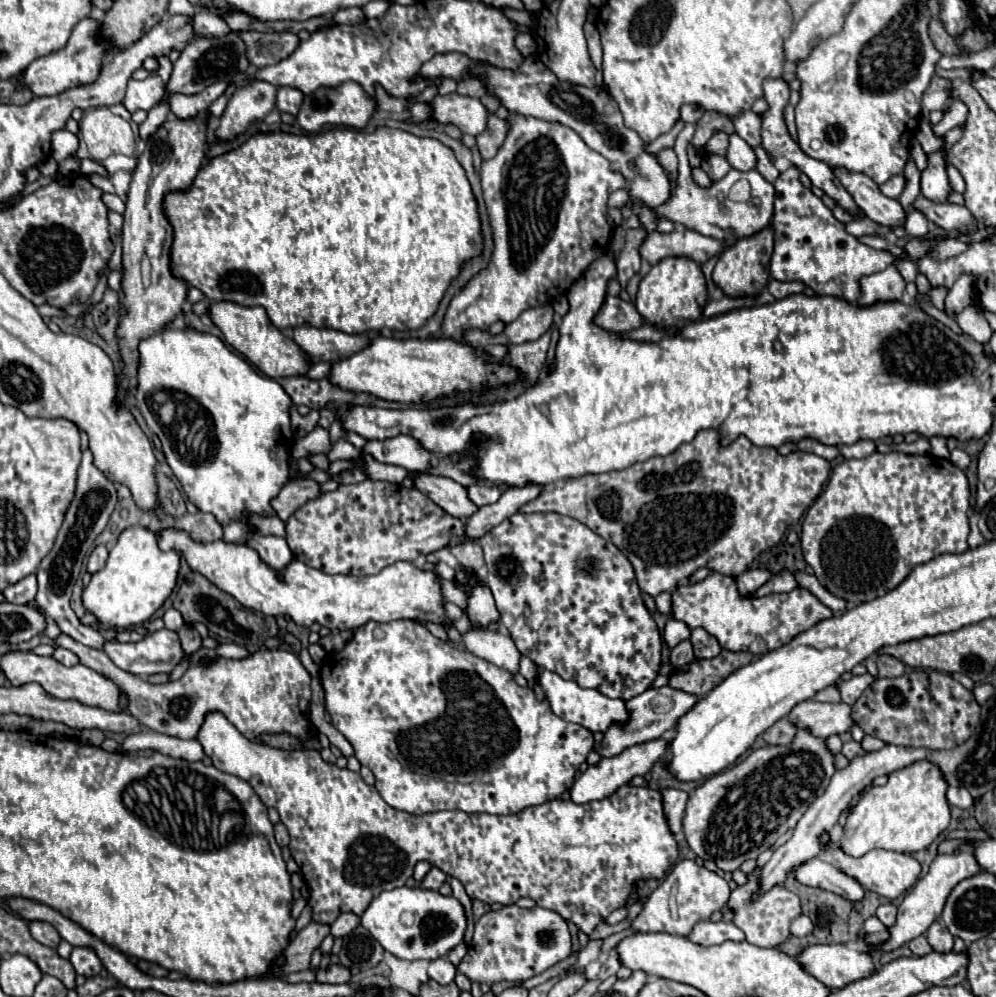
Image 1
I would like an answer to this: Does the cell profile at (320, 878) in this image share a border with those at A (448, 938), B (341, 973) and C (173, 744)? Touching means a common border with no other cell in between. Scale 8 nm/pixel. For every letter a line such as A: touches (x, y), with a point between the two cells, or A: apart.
A: touches (380, 893)
B: apart
C: touches (201, 746)

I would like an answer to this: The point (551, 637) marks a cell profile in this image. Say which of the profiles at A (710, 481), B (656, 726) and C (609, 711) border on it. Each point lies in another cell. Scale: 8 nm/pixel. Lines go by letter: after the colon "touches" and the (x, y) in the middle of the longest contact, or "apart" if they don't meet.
A: touches (597, 534)
B: touches (638, 694)
C: touches (579, 683)

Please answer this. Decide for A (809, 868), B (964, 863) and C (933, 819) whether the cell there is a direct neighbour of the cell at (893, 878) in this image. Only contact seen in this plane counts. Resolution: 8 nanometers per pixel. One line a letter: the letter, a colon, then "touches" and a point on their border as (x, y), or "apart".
A: touches (849, 875)
B: touches (913, 885)
C: touches (873, 849)

